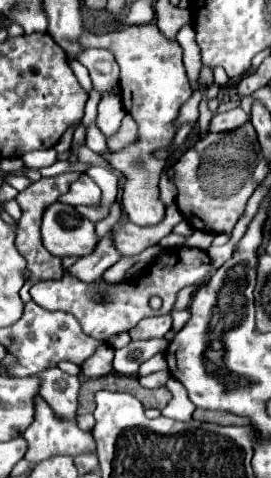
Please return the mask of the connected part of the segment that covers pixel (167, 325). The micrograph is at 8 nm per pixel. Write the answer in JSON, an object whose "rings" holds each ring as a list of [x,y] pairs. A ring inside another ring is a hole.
{"rings":[[[161,315],[161,317],[149,317],[143,319],[137,327],[129,331],[131,339],[155,339],[155,337],[165,337],[171,331],[171,315]]]}

